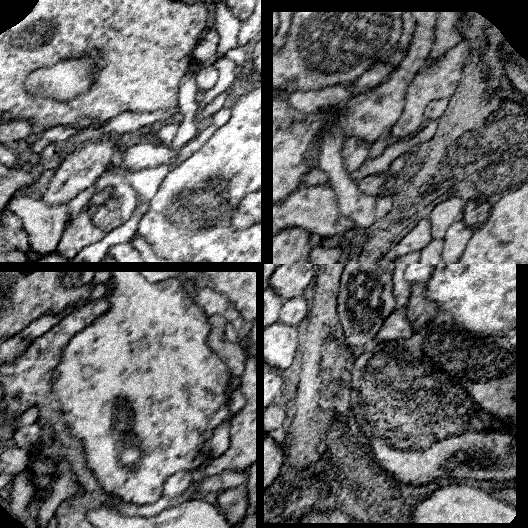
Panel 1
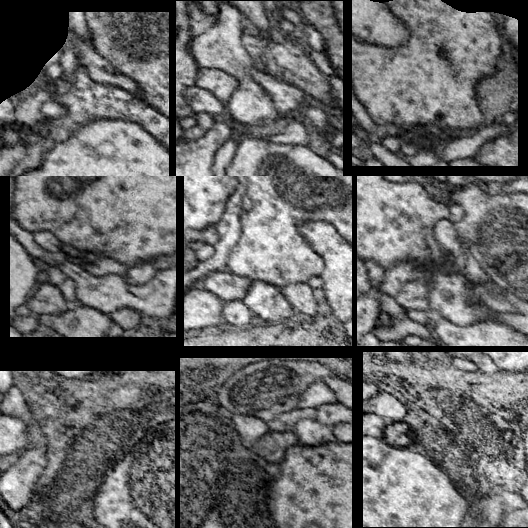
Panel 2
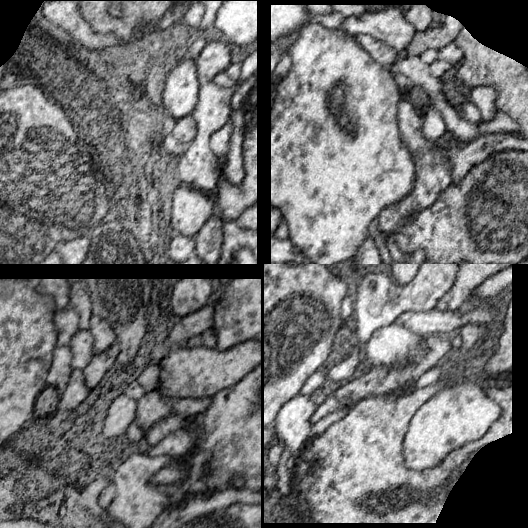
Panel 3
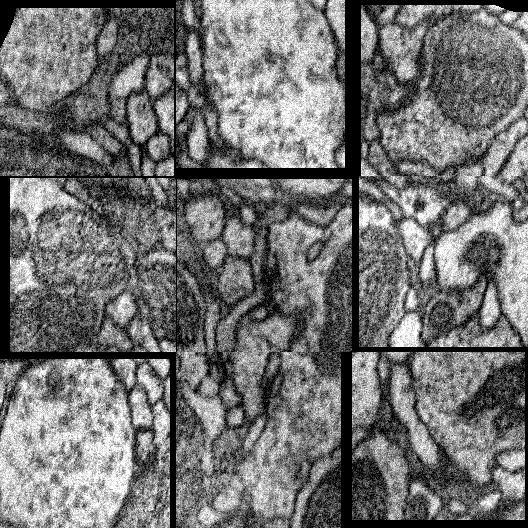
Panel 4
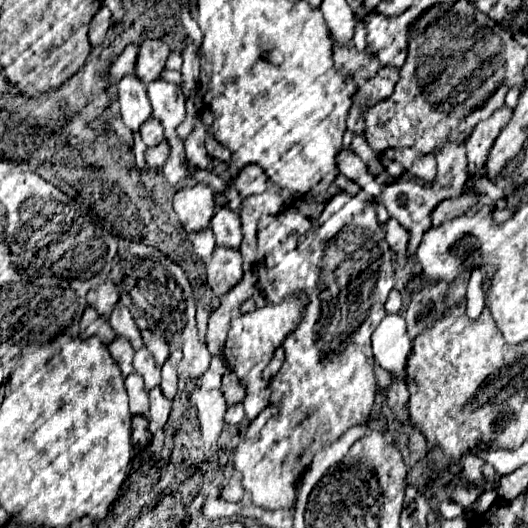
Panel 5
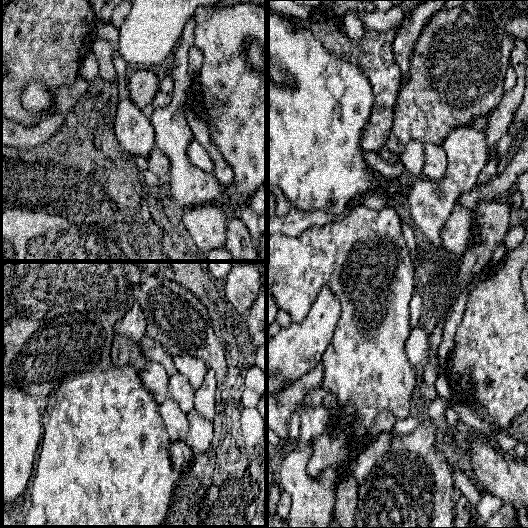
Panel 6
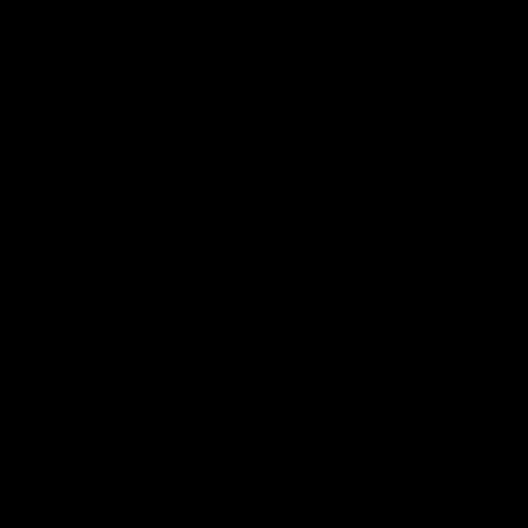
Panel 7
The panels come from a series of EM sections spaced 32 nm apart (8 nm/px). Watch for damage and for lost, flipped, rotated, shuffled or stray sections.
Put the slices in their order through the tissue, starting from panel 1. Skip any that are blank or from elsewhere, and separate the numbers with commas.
1, 2, 6, 3, 5, 4

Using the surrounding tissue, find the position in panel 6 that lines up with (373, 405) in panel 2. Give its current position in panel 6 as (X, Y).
(196, 421)

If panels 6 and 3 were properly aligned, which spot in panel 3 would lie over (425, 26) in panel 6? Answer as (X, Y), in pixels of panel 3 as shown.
(496, 159)

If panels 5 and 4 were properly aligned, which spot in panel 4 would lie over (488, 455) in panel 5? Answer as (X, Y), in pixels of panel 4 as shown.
(494, 455)

